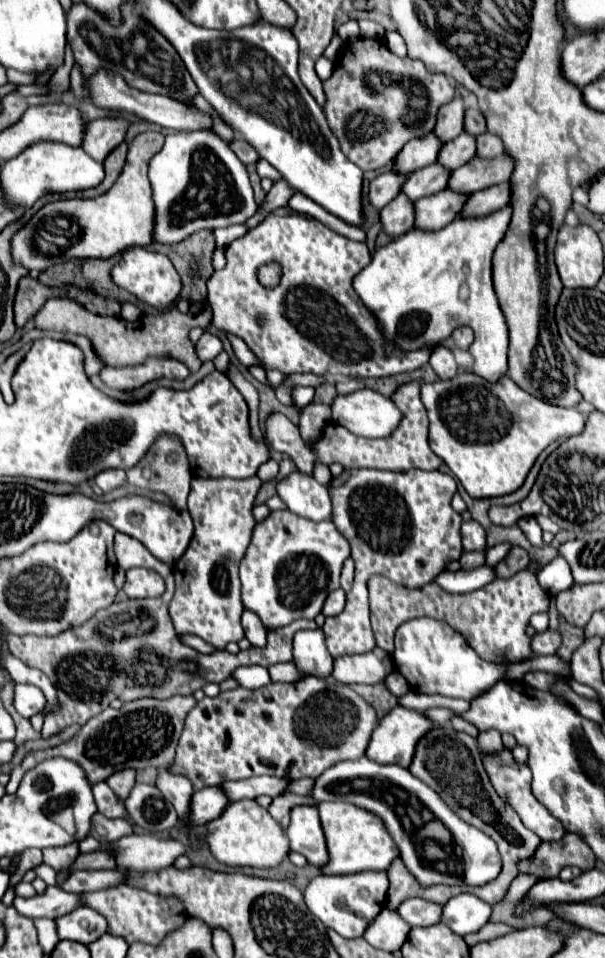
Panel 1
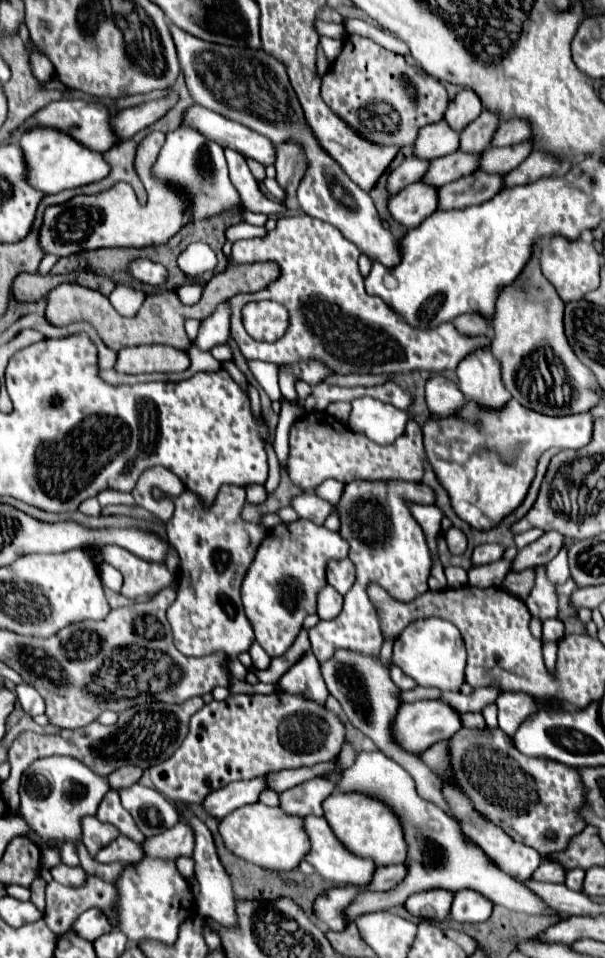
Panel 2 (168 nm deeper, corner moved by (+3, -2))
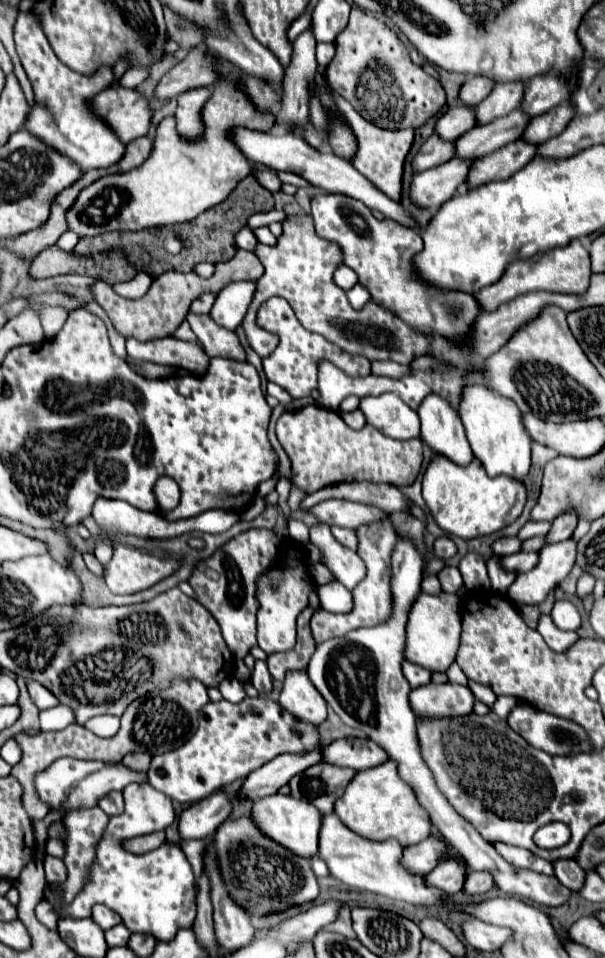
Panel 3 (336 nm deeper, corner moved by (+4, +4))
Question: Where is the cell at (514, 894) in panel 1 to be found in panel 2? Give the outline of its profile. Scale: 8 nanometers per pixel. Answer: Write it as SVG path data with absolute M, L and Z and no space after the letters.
M544 862L538 866L538 870L530 878L538 878L538 882L552 882L552 884L562 884L564 882L564 868L556 862Z

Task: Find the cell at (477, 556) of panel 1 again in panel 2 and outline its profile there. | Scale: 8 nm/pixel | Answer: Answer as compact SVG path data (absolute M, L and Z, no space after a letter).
M482 544L482 546L476 546L474 552L472 552L472 564L490 564L490 562L496 562L502 558L502 552L504 552L504 546L500 544Z

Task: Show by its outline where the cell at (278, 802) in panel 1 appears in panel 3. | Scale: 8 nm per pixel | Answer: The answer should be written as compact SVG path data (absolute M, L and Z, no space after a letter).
M315 764L291 778L291 796L311 802L321 814L329 814L355 774L351 768L337 768L335 764Z

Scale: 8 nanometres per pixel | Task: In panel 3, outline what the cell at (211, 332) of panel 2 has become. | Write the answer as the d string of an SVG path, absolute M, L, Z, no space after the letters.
M239 280L239 282L227 284L217 294L217 302L211 310L213 320L229 330L235 330L243 322L255 290L257 290L255 280Z

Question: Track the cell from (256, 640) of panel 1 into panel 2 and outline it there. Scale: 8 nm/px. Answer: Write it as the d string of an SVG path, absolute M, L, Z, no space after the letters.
M256 640L252 642L252 646L250 646L248 652L250 652L252 662L254 662L256 668L268 668L268 664L270 664L270 656L266 654L266 650L262 650L262 646L256 644Z

